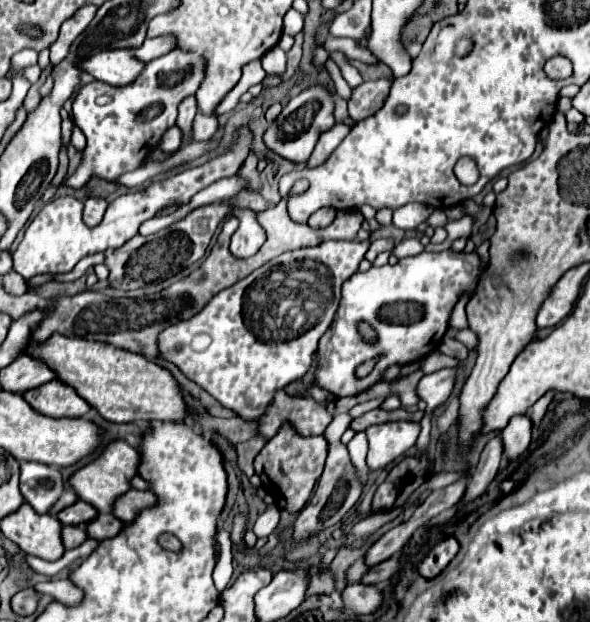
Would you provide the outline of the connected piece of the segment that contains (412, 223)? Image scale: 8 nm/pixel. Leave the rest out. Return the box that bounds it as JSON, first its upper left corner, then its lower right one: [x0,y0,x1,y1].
[392,204,432,230]

